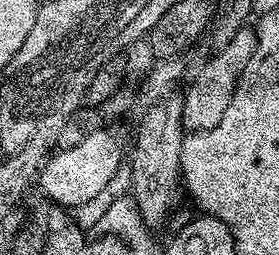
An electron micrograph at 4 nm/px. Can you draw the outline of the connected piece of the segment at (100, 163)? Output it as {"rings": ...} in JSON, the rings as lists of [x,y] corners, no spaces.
{"rings":[[[98,126],[94,131],[88,133],[80,142],[76,142],[76,146],[71,148],[62,148],[55,151],[47,160],[46,165],[42,167],[40,173],[40,185],[42,184],[42,192],[50,200],[55,200],[58,204],[63,204],[66,210],[75,210],[82,203],[91,201],[96,194],[103,190],[111,181],[118,168],[123,167],[124,152],[122,156],[122,140],[114,132],[109,132],[109,127]]]}

